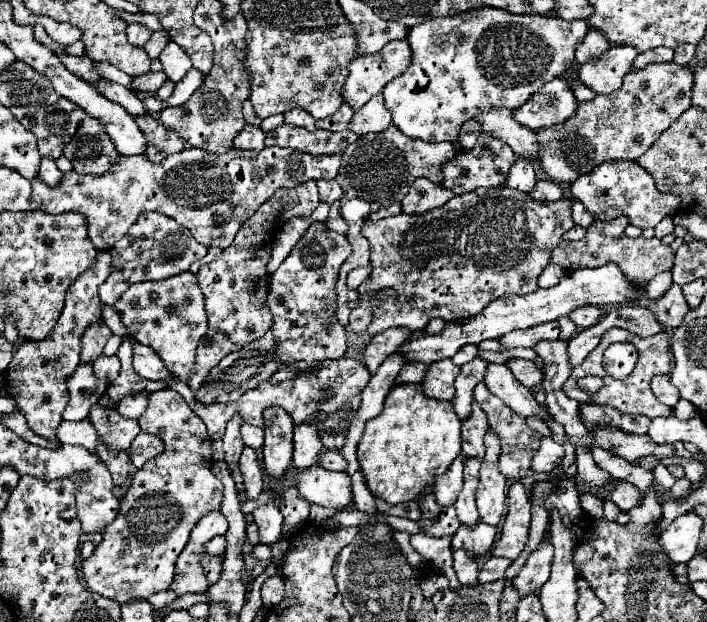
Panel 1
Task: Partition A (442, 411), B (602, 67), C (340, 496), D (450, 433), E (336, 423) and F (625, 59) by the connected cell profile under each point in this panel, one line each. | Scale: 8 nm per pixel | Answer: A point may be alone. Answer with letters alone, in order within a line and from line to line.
A D
B F
C
E

